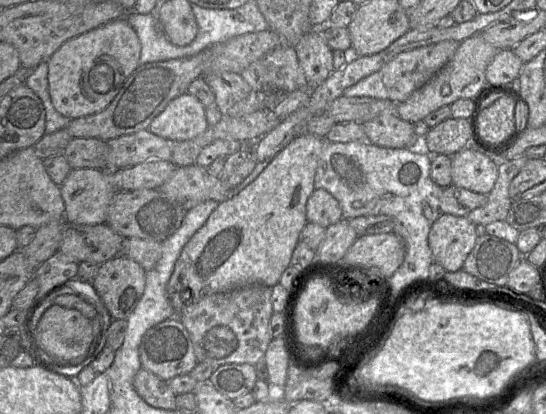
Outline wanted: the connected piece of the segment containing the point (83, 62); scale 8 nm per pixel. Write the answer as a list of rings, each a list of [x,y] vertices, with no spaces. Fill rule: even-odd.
[[[126,18],[110,21],[66,41],[47,60],[49,94],[53,106],[70,119],[104,110],[116,97],[125,80],[140,65],[140,54],[140,40]]]

